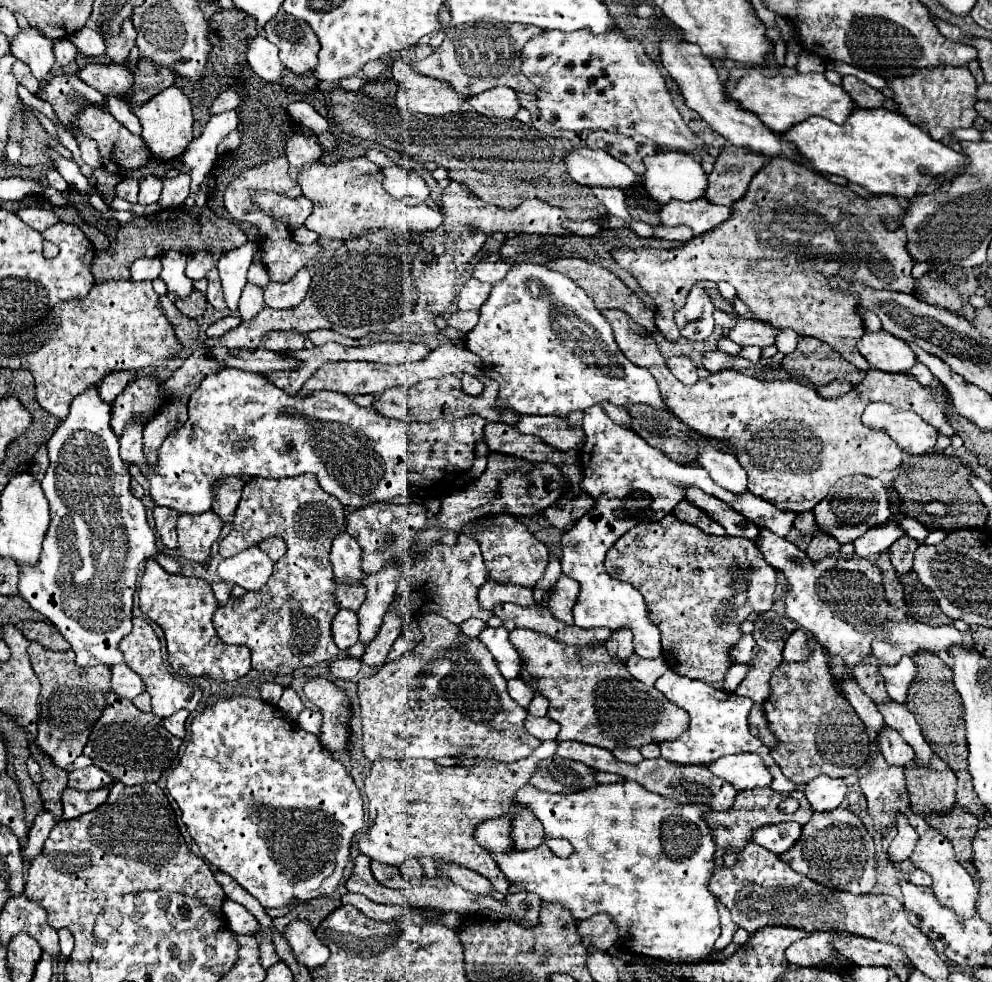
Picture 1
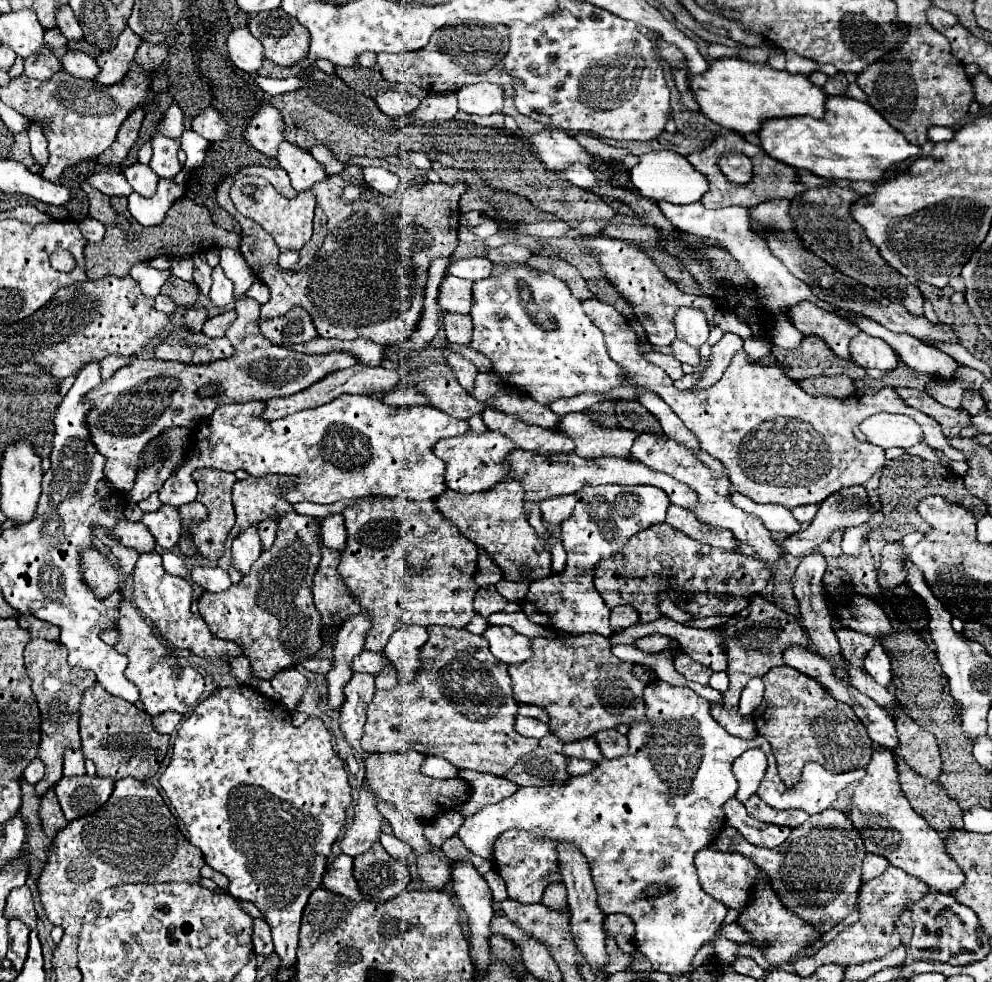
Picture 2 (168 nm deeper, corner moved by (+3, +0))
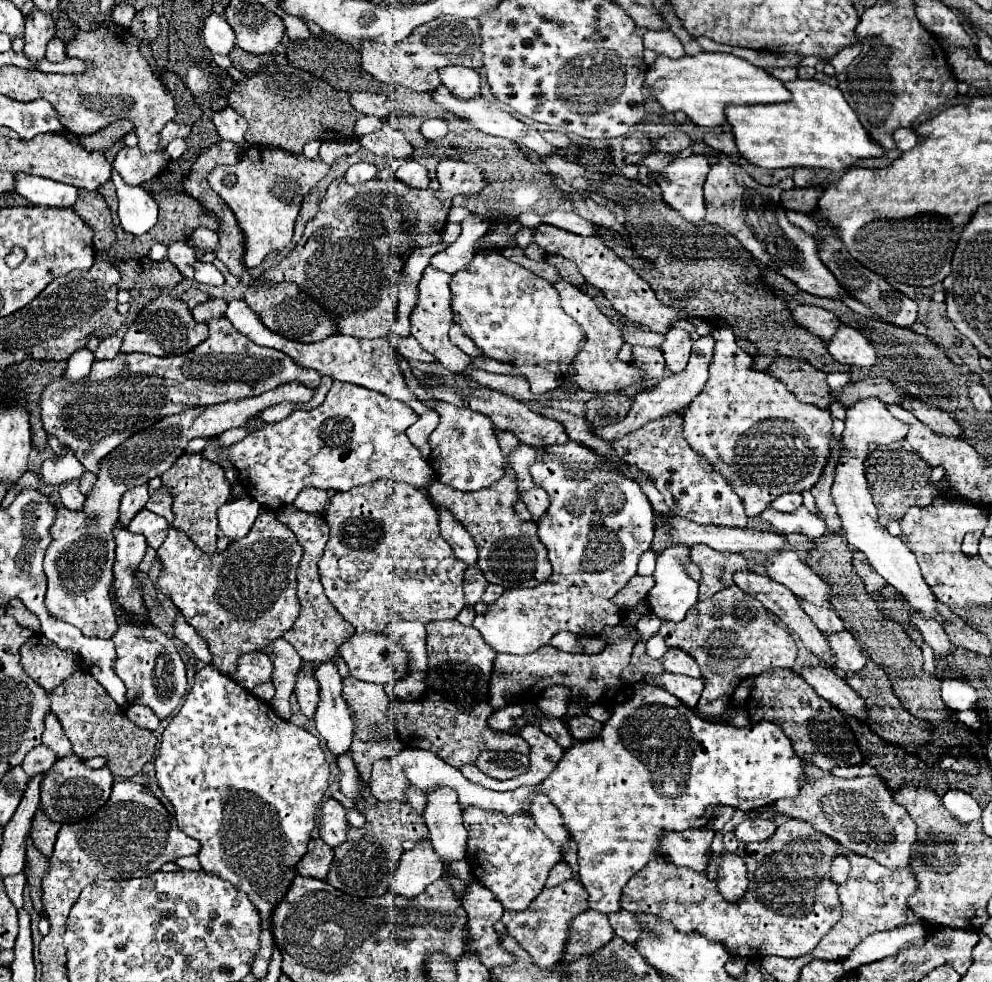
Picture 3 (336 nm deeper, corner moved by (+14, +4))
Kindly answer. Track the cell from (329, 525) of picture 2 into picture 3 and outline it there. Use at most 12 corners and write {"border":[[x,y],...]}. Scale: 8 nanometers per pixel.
{"border":[[303,488],[295,506],[321,514],[329,502],[325,490]]}

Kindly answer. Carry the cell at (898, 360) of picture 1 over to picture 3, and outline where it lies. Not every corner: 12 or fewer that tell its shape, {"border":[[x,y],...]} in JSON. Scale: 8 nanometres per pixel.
{"border":[[841,324],[829,342],[839,364],[873,366],[867,338]]}

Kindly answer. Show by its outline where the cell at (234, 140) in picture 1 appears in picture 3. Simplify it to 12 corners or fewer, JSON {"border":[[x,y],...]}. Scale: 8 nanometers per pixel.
{"border":[[169,122],[159,132],[159,148],[169,140],[187,138],[191,126]]}

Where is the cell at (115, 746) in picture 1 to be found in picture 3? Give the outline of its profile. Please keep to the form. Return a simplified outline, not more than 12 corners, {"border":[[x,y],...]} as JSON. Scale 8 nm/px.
{"border":[[77,670],[51,690],[73,752],[131,778],[157,738]]}

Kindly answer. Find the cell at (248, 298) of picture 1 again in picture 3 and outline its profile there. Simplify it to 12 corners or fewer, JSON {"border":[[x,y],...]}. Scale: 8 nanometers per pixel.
{"border":[[207,320],[159,358],[117,354],[41,394],[41,422],[91,472],[191,406],[321,376]]}

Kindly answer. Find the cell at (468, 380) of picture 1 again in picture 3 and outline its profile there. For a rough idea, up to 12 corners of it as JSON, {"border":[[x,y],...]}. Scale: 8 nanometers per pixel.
{"border":[[427,266],[411,334],[449,372],[471,360],[449,340],[449,274]]}

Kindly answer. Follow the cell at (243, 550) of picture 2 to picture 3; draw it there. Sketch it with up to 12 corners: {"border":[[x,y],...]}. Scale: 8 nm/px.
{"border":[[249,496],[229,500],[217,512],[221,532],[239,540],[261,506]]}

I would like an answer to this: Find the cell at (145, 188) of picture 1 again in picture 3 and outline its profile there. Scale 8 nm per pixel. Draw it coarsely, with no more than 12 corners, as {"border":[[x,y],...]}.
{"border":[[121,148],[113,166],[131,186],[157,176],[167,152]]}

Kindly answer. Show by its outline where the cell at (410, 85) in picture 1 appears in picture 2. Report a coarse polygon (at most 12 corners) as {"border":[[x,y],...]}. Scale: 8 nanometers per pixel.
{"border":[[384,92],[374,98],[388,116],[406,116],[420,106],[414,94]]}

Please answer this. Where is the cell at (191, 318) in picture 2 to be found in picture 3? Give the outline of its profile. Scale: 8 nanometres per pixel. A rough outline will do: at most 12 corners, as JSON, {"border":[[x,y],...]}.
{"border":[[199,288],[185,290],[179,298],[193,310],[209,294]]}

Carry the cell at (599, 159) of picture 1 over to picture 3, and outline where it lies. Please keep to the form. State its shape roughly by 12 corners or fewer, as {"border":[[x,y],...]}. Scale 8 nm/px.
{"border":[[445,86],[431,98],[475,130],[521,142],[527,128],[485,98],[457,100]]}

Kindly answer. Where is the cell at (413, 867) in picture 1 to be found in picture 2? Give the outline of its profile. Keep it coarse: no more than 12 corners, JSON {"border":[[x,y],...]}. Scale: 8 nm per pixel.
{"border":[[382,834],[380,844],[397,860],[412,852],[392,834]]}

